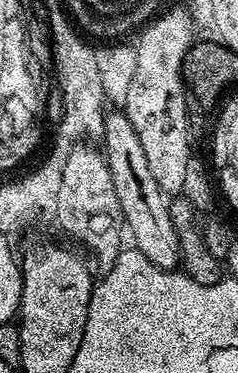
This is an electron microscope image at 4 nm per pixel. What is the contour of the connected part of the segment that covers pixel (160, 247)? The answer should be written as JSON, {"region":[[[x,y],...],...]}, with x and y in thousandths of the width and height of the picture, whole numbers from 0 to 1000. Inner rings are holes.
{"region":[[[525,300],[450,303],[437,322],[437,421],[454,440],[454,461],[471,461],[471,496],[487,504],[487,528],[504,534],[513,592],[525,614],[563,635],[559,668],[584,670],[639,708],[681,724],[748,724],[765,700],[756,676],[756,633],[731,584],[714,576],[706,525],[655,493],[655,472],[639,472],[639,450],[622,450],[622,418],[605,418],[605,397],[588,389],[588,365],[571,343],[538,322]]]}

